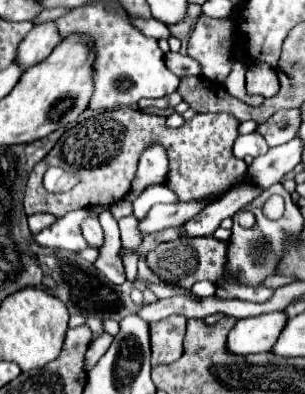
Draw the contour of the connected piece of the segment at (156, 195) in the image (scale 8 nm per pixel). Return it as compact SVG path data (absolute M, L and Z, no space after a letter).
M156 184L156 186L148 186L140 198L134 200L134 216L138 220L142 220L142 216L146 216L146 212L158 204L158 202L164 202L164 204L174 204L178 202L178 196L174 194L174 190L168 186L168 184Z

